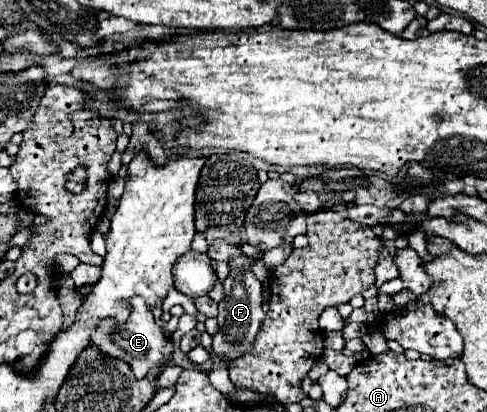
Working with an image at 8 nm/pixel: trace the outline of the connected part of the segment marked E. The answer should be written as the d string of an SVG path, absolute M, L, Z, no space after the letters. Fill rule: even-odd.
M131 299L131 315L127 319L127 323L123 325L113 325L111 321L105 321L103 325L99 325L99 329L91 335L91 339L95 339L93 343L107 355L125 361L135 379L145 379L145 375L151 369L159 369L165 371L165 367L173 365L173 341L163 333L163 329L155 323L151 311L147 309L143 299Z

